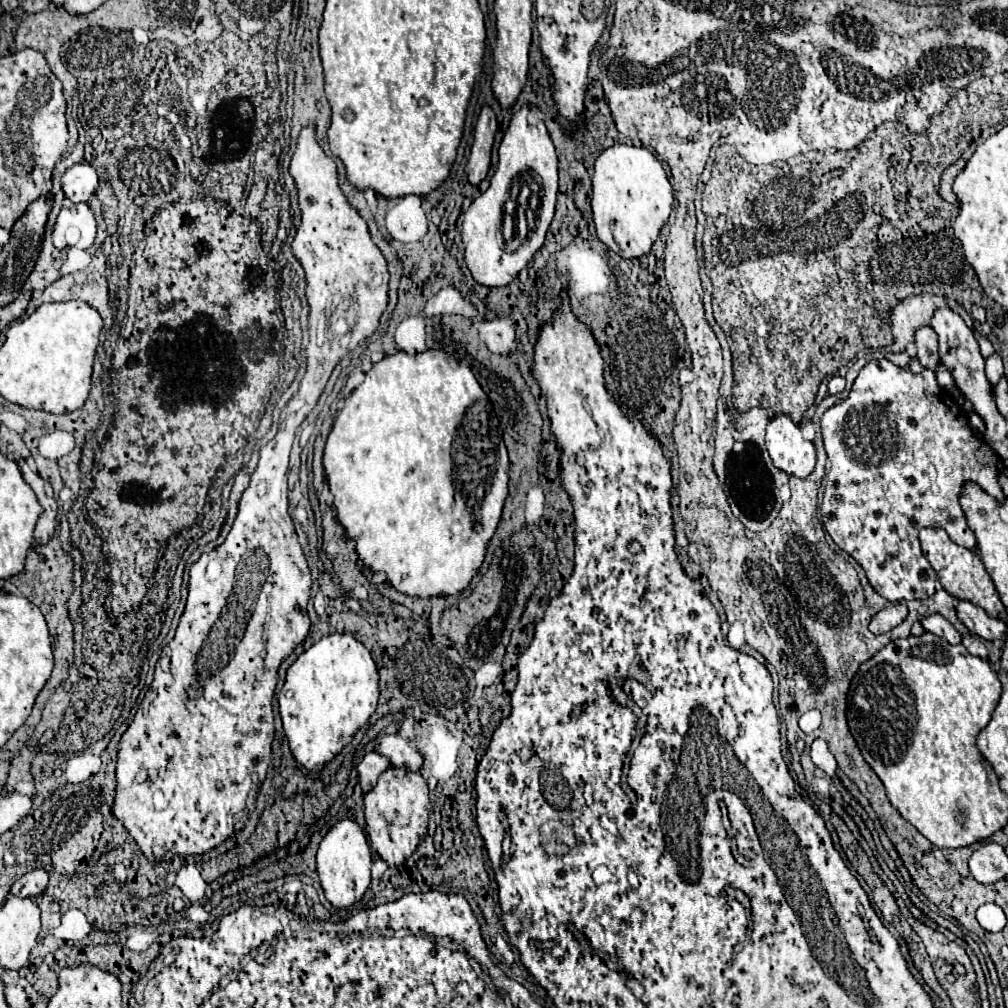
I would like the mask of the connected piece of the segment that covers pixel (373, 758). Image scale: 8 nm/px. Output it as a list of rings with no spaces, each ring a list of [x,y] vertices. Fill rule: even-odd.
[[[370,751],[366,753],[360,763],[358,763],[358,779],[360,779],[360,785],[362,785],[362,791],[370,791],[378,777],[390,767],[388,759],[384,759],[384,755],[380,755],[378,751]]]

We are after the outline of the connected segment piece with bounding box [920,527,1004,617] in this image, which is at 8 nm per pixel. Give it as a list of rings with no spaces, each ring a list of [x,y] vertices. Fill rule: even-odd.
[[[930,527],[922,529],[920,543],[922,543],[924,557],[930,561],[930,565],[934,567],[934,571],[938,575],[938,581],[950,595],[954,595],[956,599],[966,599],[966,601],[980,605],[990,617],[1000,617],[1000,613],[1004,611],[1004,605],[998,597],[998,591],[996,591],[990,575],[984,569],[982,559],[974,551],[956,545],[944,529],[930,529]]]

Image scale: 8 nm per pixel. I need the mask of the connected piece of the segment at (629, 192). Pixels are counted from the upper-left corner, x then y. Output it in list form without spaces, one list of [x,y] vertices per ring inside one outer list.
[[[612,145],[600,153],[592,175],[592,217],[602,243],[624,259],[650,253],[672,211],[672,185],[662,163],[644,147]]]

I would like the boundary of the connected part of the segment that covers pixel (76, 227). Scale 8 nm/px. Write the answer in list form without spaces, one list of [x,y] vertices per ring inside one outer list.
[[[88,203],[64,205],[52,229],[52,243],[56,249],[64,249],[74,243],[80,249],[88,249],[96,239],[96,219]]]

